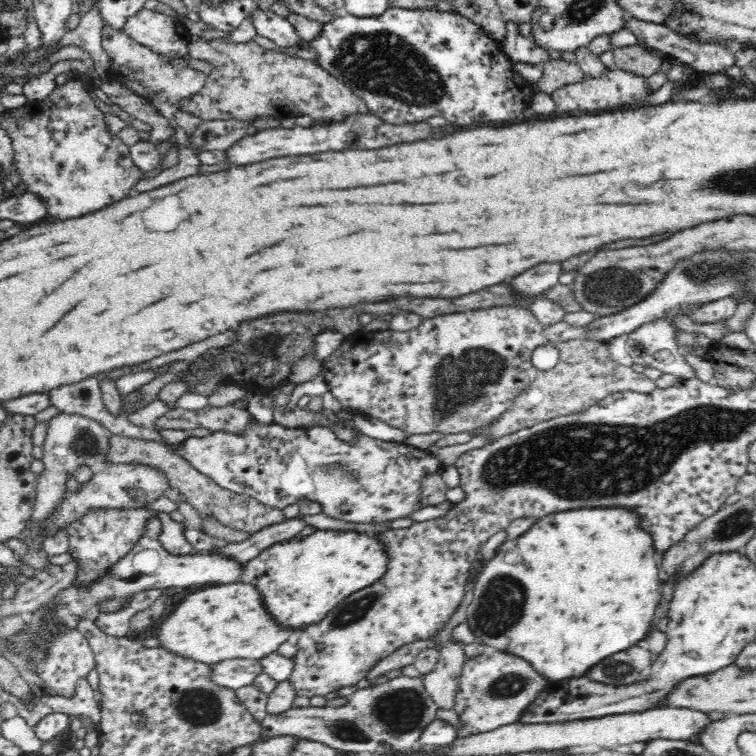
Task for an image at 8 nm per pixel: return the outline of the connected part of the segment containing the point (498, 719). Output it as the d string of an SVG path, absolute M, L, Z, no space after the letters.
M498 651L492 656L482 654L468 659L460 673L456 691L454 709L465 725L463 732L458 731L458 736L490 732L498 726L516 722L522 710L526 710L526 706L532 704L532 698L536 698L536 694L540 694L546 686L548 680L518 656Z

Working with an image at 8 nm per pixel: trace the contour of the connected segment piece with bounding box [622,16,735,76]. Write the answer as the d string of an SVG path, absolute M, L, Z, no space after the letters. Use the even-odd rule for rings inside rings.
M632 16L624 18L624 26L622 30L628 30L636 36L636 39L645 45L658 50L663 56L669 56L674 60L688 66L693 71L701 76L709 74L718 74L724 72L730 66L734 66L734 49L730 46L716 44L701 44L694 40L689 40L680 34L675 34L672 30L664 24L656 24L655 22L646 22L645 20L638 20Z

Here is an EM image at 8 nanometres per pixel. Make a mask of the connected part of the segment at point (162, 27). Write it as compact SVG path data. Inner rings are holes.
M142 8L125 22L123 30L130 39L166 59L189 54L191 35L182 20L170 15Z

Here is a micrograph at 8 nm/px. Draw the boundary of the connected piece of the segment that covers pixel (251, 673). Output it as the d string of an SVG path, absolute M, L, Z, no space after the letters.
M246 658L222 661L212 667L213 681L234 690L253 685L253 680L263 672L260 661Z

